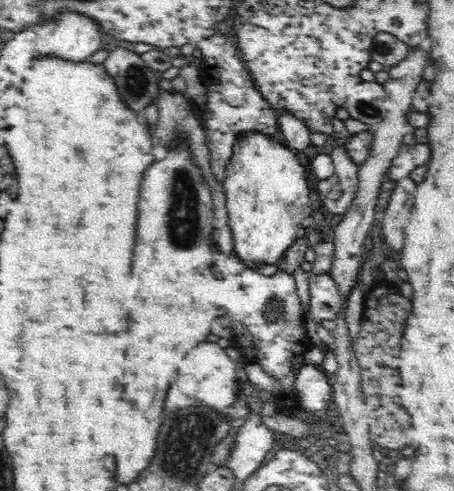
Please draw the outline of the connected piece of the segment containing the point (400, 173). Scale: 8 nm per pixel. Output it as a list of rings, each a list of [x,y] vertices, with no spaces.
[[[425,142],[402,144],[402,148],[398,150],[396,158],[388,168],[387,180],[397,182],[402,178],[408,178],[418,166],[426,166],[428,162],[430,162],[430,148]]]

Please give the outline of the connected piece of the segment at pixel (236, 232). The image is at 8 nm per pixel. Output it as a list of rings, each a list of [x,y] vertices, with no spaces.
[[[250,132],[234,144],[222,186],[234,254],[248,268],[256,268],[258,264],[278,265],[286,250],[298,240],[301,222],[312,214],[308,169],[301,166],[297,153],[288,149],[279,136],[268,137],[259,132]]]

